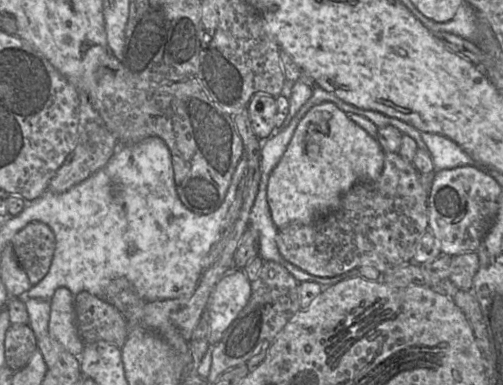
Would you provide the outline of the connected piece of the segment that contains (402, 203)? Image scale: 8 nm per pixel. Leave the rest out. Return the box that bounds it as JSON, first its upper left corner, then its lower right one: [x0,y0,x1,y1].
[276,152,428,277]

